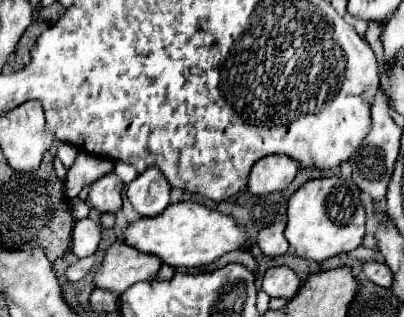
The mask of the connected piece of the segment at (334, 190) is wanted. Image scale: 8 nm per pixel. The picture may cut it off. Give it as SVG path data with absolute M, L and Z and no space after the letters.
M321 177L301 185L287 203L285 237L291 251L305 259L323 261L359 247L365 235L365 207L359 193L359 187L343 177Z

